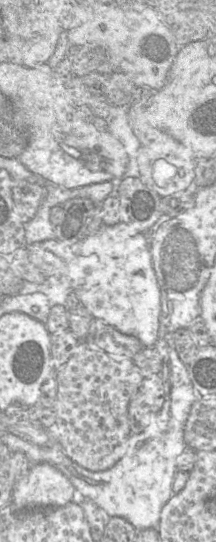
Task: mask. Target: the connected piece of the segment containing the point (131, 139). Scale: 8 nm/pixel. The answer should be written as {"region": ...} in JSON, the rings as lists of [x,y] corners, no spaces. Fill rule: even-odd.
{"region":[[[112,105],[110,114],[105,119],[108,122],[108,132],[123,144],[128,154],[129,162],[125,176],[139,178],[137,154],[140,148],[140,141],[129,121],[127,107]]]}

